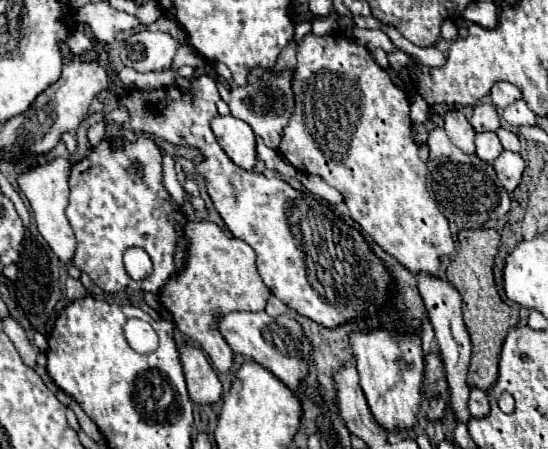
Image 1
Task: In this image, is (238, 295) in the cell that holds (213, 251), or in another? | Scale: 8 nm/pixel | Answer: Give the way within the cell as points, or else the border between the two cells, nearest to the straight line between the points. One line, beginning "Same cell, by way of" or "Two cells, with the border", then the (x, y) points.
Same cell, by way of (239, 283)

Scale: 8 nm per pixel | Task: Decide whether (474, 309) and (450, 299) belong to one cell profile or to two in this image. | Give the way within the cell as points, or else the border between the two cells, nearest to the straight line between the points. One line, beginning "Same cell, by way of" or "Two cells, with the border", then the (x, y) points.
Two cells, with the border (447, 280), (461, 293), (463, 299), (462, 313), (472, 344), (467, 374), (467, 384), (470, 389)

